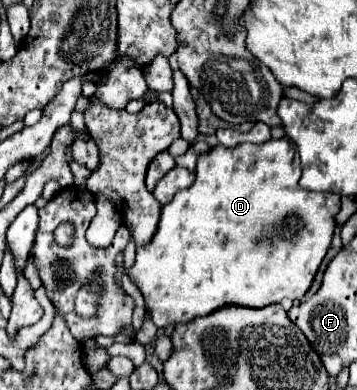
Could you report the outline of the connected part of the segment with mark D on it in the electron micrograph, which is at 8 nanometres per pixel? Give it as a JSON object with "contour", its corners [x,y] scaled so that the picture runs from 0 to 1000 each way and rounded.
{"contour":[[[787,351],[787,356],[754,356],[737,372],[669,372],[658,382],[636,382],[625,372],[597,377],[591,387],[569,392],[552,413],[552,433],[546,433],[546,469],[529,485],[501,490],[485,515],[473,526],[462,526],[451,536],[451,567],[440,582],[440,597],[429,603],[429,613],[401,628],[384,633],[384,659],[373,685],[361,690],[361,710],[367,721],[395,741],[401,762],[406,762],[406,782],[423,797],[423,818],[440,838],[468,838],[468,833],[490,833],[490,828],[524,828],[541,813],[557,808],[585,808],[591,797],[625,787],[625,782],[675,782],[675,787],[748,787],[765,777],[787,777],[787,767],[815,767],[815,772],[838,772],[871,736],[882,700],[905,669],[905,659],[916,654],[922,633],[927,633],[927,613],[944,582],[938,551],[955,536],[955,505],[938,495],[882,495],[882,490],[860,490],[838,474],[843,459],[843,418],[826,397],[826,367],[810,351]]]}

